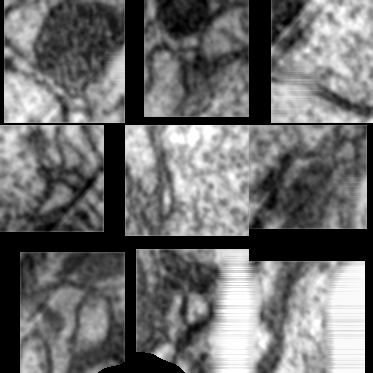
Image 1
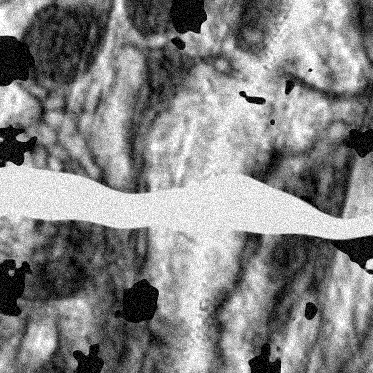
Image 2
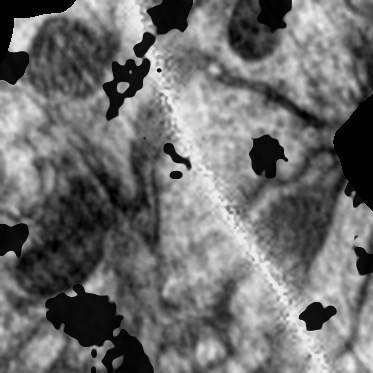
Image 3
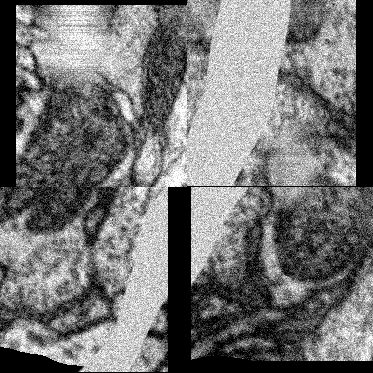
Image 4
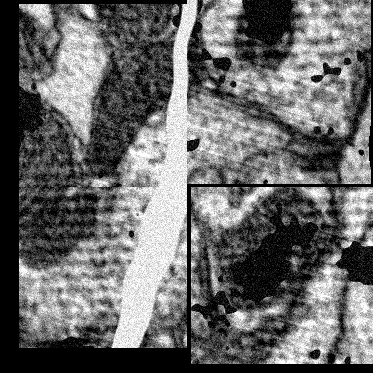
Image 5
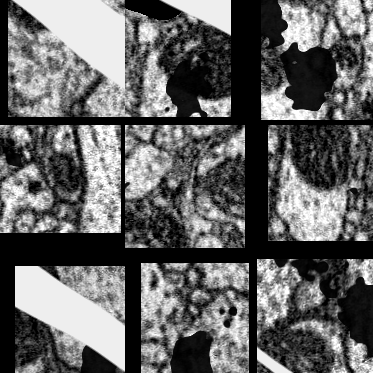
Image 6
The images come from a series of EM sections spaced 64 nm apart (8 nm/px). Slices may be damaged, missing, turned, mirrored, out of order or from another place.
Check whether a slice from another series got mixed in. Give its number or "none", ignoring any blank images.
6

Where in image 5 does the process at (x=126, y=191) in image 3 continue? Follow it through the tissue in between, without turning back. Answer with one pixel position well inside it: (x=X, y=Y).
(x=79, y=67)

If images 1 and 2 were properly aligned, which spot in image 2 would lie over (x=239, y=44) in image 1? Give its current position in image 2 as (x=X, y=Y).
(x=206, y=50)

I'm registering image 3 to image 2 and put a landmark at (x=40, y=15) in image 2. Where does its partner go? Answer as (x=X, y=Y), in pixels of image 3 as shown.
(x=50, y=25)

